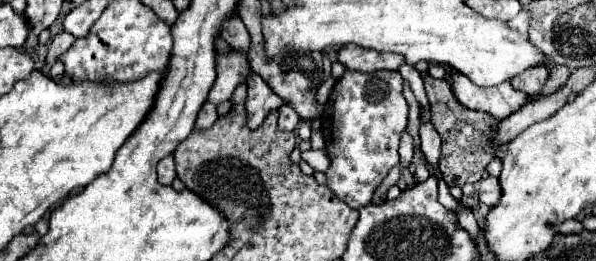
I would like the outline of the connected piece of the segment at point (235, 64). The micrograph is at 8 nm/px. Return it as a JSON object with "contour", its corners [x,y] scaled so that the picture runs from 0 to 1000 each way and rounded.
{"contour":[[[386,192],[379,207],[369,199],[362,230],[366,230],[366,291],[349,360],[349,391],[366,406],[366,398],[386,383],[386,368],[399,322],[413,314],[416,284],[419,284],[419,245],[406,192]]]}

